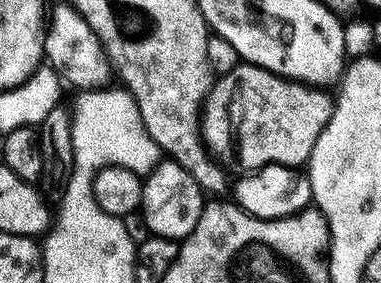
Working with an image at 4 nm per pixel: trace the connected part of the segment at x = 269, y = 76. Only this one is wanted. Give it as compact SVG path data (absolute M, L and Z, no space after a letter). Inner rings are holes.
M238 62L209 89L209 100L229 100L229 124L237 135L237 160L245 170L269 164L297 168L308 161L319 134L333 116L335 100L325 92L324 87L287 80L266 68Z

